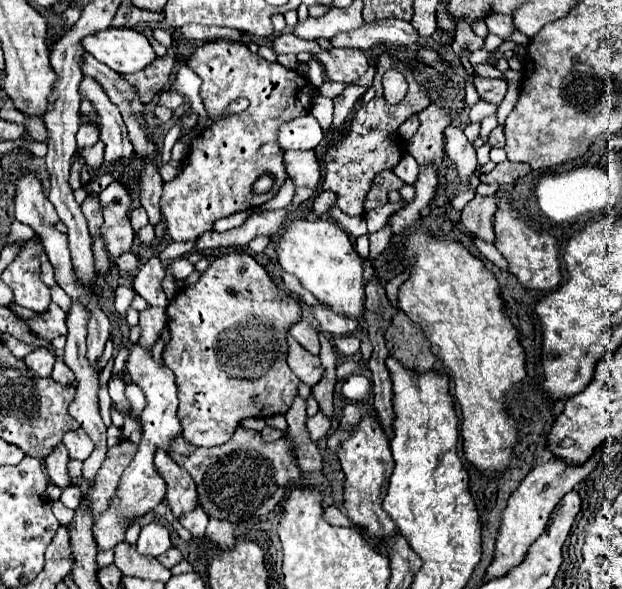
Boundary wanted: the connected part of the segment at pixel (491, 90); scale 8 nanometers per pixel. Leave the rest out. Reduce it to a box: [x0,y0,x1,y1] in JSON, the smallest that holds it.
[475,76,507,104]

